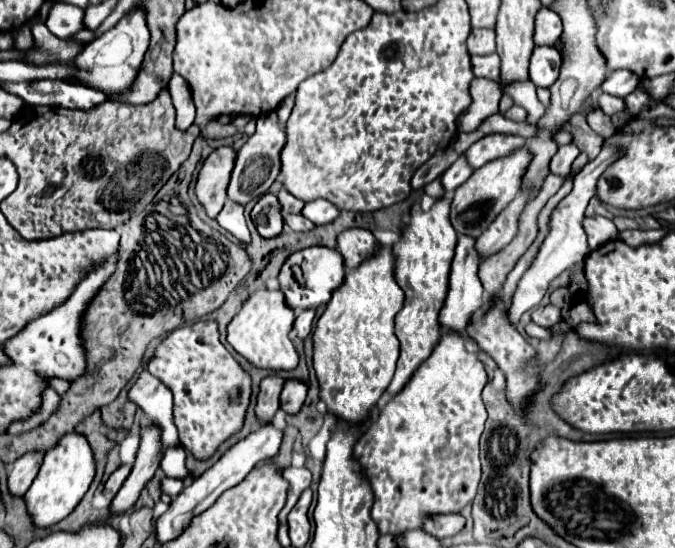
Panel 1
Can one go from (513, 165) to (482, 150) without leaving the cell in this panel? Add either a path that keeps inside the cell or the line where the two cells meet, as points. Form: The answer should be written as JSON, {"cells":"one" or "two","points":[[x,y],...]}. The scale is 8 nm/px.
{"cells":"two","points":[[474,170],[480,169],[482,166],[488,165],[497,159],[508,157],[526,145]]}

